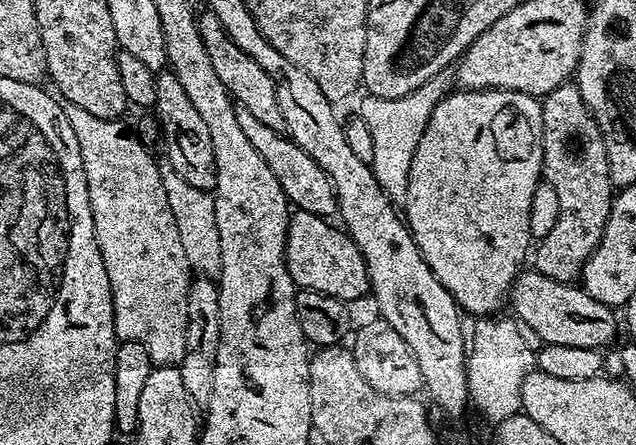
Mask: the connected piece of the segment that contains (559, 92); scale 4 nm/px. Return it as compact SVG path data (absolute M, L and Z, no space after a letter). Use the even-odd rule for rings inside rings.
M574 84L554 88L543 95L541 102L544 103L538 106L538 130L544 135L541 138L539 135L538 138L538 158L542 163L543 181L550 188L554 188L554 193L558 196L558 220L554 220L554 228L550 228L550 232L546 232L546 236L535 243L536 255L533 256L531 265L536 273L542 276L552 278L556 282L571 283L581 277L584 263L600 242L600 236L612 211L614 187L608 171L608 145L604 143L598 124L586 108L580 90Z

